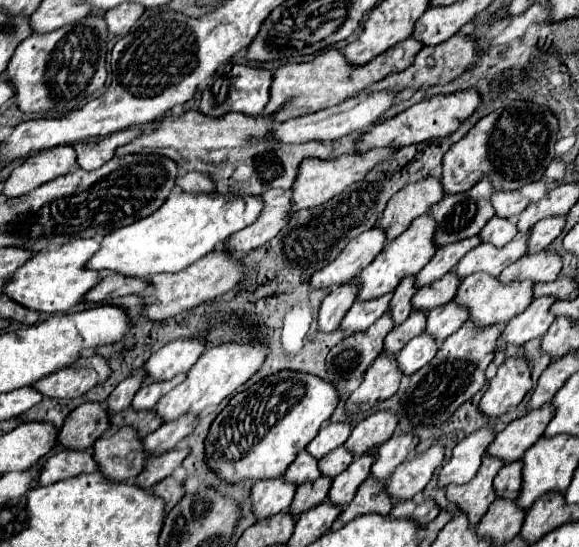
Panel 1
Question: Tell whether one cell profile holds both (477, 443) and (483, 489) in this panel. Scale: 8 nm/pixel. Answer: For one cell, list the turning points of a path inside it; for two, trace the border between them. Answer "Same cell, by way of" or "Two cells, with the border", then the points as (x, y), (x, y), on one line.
Two cells, with the border (447, 488), (452, 484), (456, 486), (466, 485), (471, 481), (477, 474), (479, 467), (481, 467), (482, 458), (486, 454)

